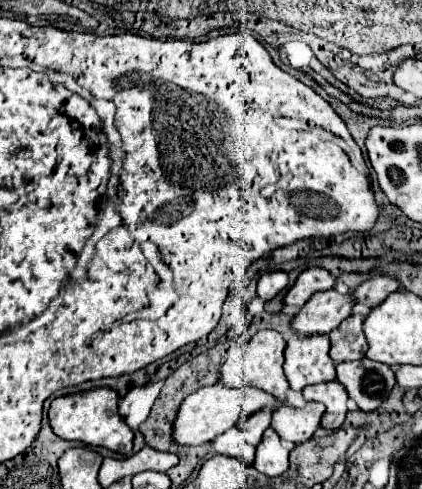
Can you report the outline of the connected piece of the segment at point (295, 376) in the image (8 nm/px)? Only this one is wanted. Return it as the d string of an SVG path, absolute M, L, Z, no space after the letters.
M292 331L286 345L284 373L290 389L302 391L306 385L334 381L334 363L328 357L330 341L328 335L298 335Z

